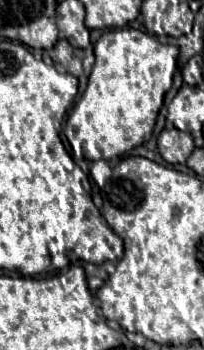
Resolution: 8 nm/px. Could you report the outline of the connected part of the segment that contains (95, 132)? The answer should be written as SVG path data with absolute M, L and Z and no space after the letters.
M113 29L99 37L94 44L95 63L89 85L73 107L67 119L69 125L65 125L73 160L85 173L89 172L90 161L109 161L151 137L163 95L177 71L177 53L175 45L163 45L139 29Z

